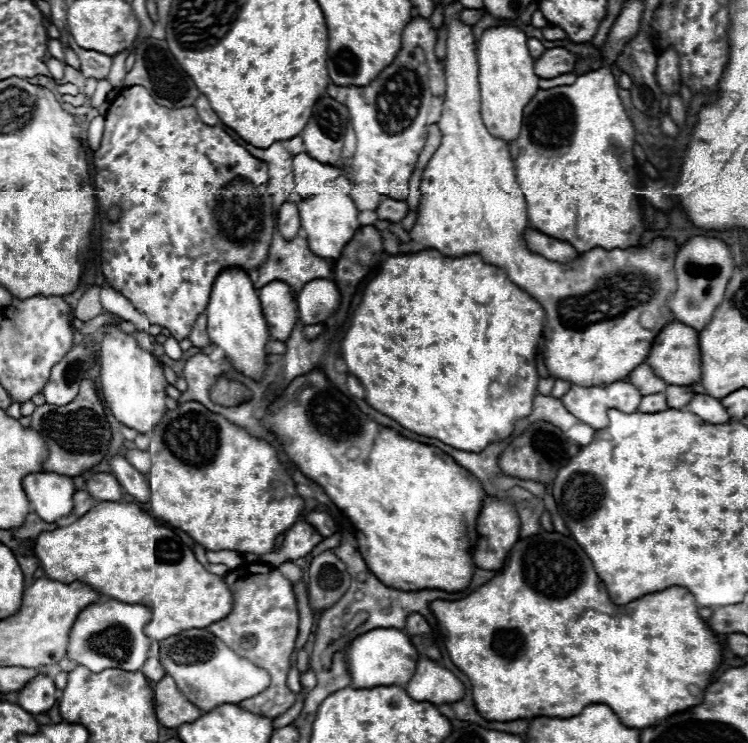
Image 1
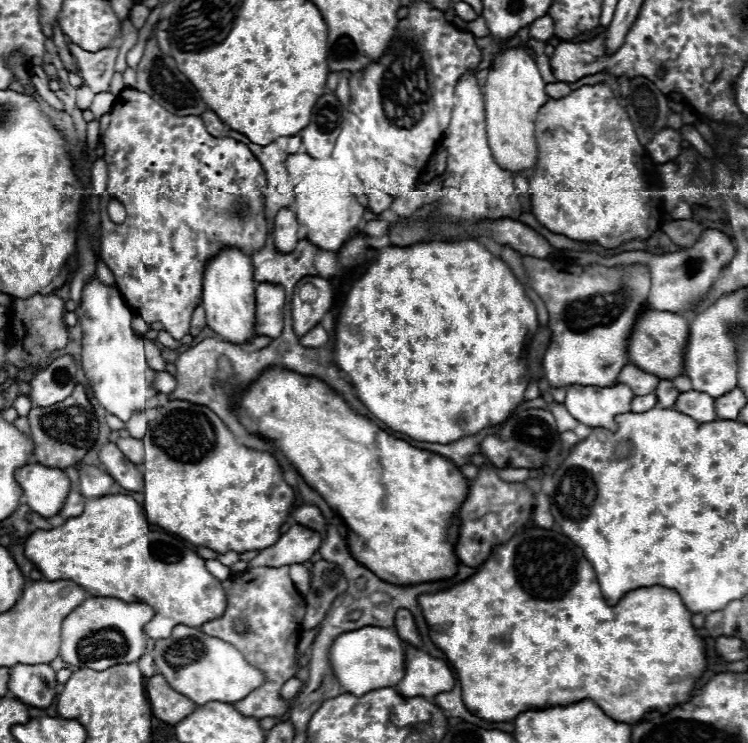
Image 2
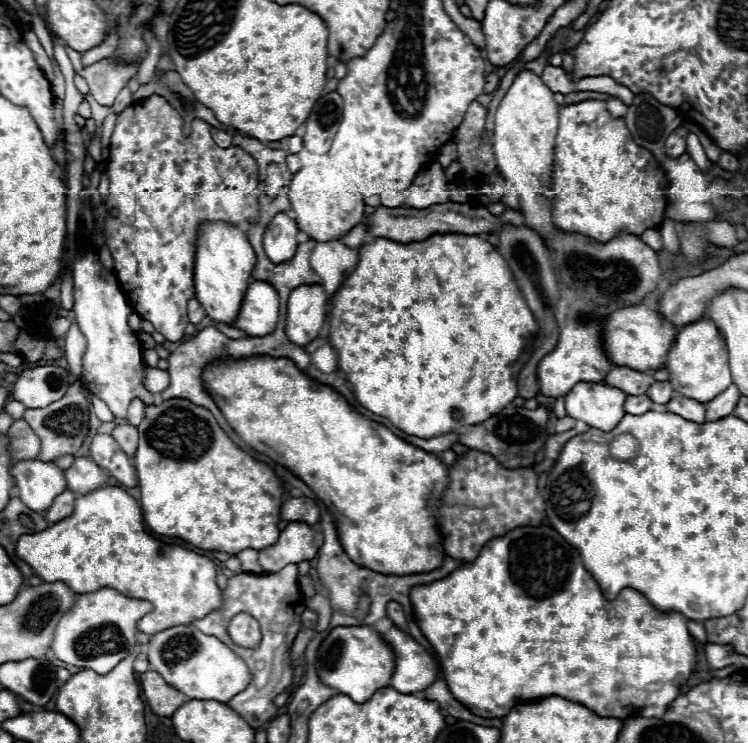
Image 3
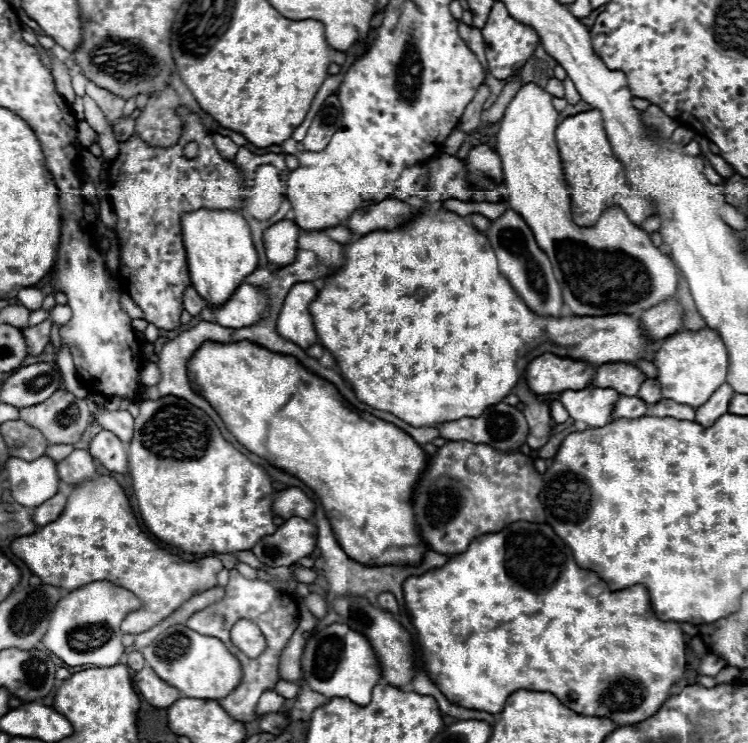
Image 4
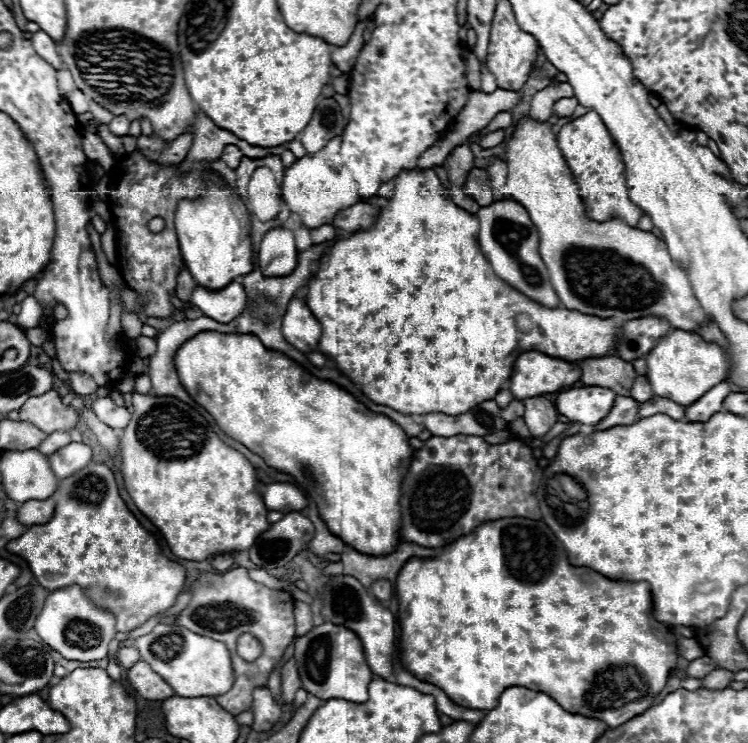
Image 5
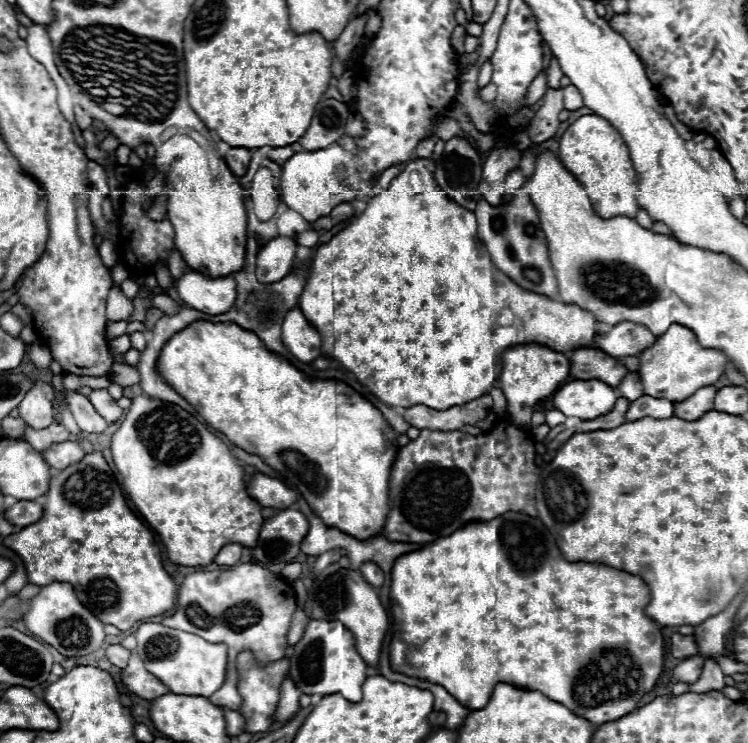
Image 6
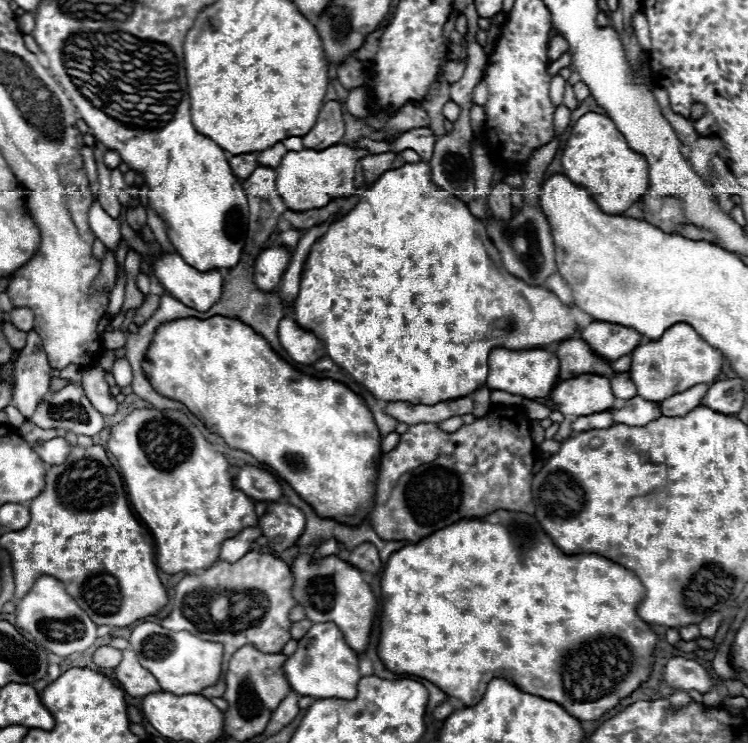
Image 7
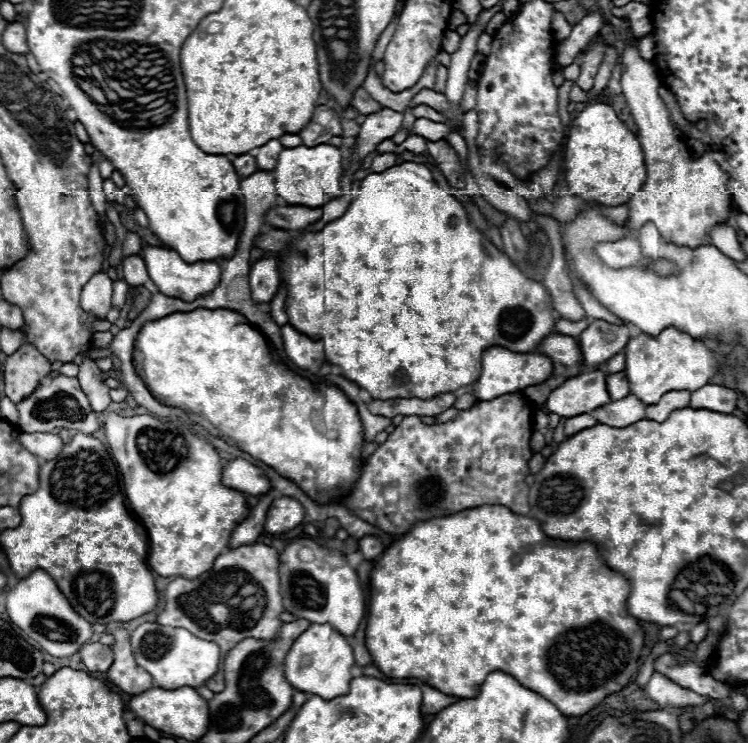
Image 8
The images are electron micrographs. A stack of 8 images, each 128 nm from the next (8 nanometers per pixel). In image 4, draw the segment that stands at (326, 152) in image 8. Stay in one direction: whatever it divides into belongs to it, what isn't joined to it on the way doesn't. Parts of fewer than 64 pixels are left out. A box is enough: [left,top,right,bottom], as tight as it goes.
[286,166,362,230]

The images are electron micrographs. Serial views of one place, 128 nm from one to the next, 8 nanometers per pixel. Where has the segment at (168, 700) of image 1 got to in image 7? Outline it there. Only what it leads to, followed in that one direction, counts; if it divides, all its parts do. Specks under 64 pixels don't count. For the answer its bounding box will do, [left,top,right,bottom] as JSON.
[114,650,162,696]

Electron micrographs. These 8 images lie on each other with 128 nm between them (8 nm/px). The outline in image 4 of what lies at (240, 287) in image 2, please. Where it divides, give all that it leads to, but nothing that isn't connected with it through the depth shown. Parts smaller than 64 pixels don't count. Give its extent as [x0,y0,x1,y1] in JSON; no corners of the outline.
[180,208,258,306]

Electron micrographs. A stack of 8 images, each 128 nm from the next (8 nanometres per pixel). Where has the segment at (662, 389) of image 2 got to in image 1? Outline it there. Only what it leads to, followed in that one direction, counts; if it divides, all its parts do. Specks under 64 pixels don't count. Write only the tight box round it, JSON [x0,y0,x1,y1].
[664,384,694,410]

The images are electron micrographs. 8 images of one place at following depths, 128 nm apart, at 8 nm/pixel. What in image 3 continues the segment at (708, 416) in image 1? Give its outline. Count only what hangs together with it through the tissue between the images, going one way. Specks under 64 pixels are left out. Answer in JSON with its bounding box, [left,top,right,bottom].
[666,396,706,424]

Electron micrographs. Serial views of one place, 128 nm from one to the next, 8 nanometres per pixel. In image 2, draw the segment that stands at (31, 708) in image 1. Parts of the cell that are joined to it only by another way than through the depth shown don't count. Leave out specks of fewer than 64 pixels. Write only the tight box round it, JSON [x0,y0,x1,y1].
[8,664,58,706]

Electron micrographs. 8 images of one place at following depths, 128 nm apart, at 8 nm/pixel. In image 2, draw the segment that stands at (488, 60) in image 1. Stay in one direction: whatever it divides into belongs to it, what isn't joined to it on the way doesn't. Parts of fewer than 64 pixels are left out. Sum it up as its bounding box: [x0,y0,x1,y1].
[484,48,546,176]

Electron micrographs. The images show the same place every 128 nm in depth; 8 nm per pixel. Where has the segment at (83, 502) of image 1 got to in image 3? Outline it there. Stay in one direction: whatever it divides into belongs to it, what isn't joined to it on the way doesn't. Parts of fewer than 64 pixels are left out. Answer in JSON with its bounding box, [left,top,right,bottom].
[44,490,76,524]

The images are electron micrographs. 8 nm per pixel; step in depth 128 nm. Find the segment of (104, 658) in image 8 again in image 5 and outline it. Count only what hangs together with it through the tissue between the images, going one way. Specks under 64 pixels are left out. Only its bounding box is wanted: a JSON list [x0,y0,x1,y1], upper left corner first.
[116,646,140,668]

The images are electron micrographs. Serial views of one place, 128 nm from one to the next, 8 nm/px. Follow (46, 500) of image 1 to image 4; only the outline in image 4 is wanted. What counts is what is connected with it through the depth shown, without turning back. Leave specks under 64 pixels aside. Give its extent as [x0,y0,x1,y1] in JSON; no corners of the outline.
[4,456,60,506]

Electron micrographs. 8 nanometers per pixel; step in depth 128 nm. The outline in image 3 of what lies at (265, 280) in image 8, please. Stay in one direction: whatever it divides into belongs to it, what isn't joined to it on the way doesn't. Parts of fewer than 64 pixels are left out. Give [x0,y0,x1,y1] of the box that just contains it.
[262,212,298,264]

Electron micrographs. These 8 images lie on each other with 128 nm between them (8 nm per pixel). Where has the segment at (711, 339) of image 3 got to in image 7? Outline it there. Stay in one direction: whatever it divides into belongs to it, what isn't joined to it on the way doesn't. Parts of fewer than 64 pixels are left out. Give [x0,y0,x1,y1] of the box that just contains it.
[630,324,722,402]

